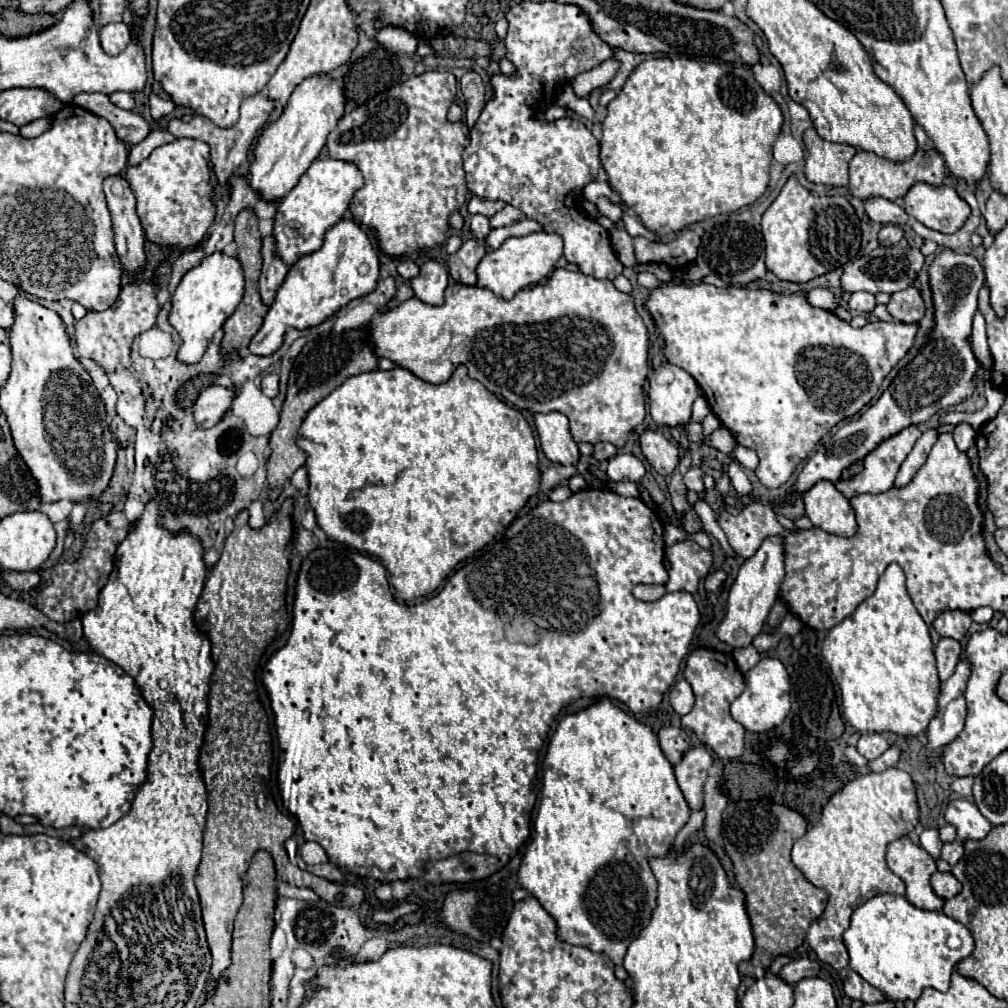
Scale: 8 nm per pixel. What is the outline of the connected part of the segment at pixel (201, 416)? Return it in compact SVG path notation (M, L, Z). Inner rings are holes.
M224 386L206 388L194 402L194 410L192 410L198 428L206 430L212 428L216 422L220 422L228 412L232 398L234 398L232 388L224 388Z

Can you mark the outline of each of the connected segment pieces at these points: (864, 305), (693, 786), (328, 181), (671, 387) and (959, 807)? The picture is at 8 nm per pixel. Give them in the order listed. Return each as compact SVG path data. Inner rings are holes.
M854 292L850 296L850 308L860 314L870 314L876 308L876 298L870 292Z
M692 746L688 748L680 762L676 764L676 780L678 786L692 810L698 810L704 800L704 782L708 768L712 766L712 754L706 746Z
M334 158L314 160L312 166L302 174L300 182L278 204L278 212L274 218L274 232L272 232L276 240L274 256L280 258L284 264L292 266L304 254L320 250L324 244L324 234L328 232L328 228L332 228L336 222L342 220L354 192L362 184L364 180L354 164Z
M666 360L650 376L648 406L652 420L660 426L684 424L698 396L696 380L686 370Z
M960 798L948 804L946 808L946 822L958 830L958 840L982 840L992 830L992 824L980 814L976 804Z

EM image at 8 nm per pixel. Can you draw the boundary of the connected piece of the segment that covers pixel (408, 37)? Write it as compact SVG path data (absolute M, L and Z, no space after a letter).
M388 26L388 28L380 30L376 34L376 42L392 52L406 52L410 56L414 56L416 48L418 48L416 38L408 30L396 28L396 26Z

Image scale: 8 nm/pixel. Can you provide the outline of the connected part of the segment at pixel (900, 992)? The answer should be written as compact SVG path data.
M878 894L852 914L850 928L844 932L844 944L850 954L850 968L858 972L870 986L882 990L888 1000L916 1000L924 988L948 990L950 974L958 962L974 952L974 938L966 926L948 918L944 912L928 912L912 906L904 896Z

